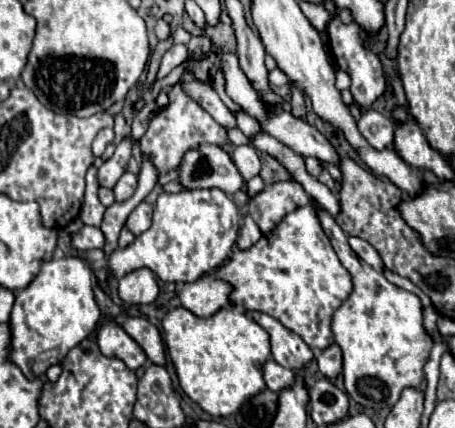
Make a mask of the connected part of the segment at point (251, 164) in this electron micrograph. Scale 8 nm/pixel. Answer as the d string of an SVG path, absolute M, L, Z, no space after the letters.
M237 146L233 152L233 162L245 180L251 180L261 170L261 162L253 146Z

